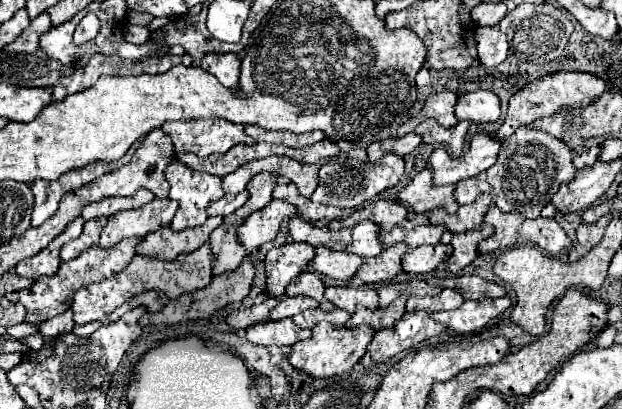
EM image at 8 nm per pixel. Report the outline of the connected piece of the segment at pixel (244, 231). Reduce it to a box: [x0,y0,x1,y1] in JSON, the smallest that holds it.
[237,199,297,251]

